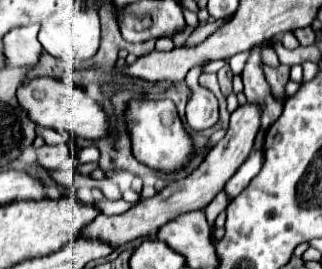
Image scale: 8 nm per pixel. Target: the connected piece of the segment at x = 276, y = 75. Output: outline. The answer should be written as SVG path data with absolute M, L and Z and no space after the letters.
M264 64L262 68L264 68L264 74L266 74L266 80L270 82L270 86L274 86L274 88L272 88L274 96L276 96L276 98L284 98L284 84L286 84L288 78L290 78L290 66L280 64L280 66L272 68L272 66L266 66L266 64Z

